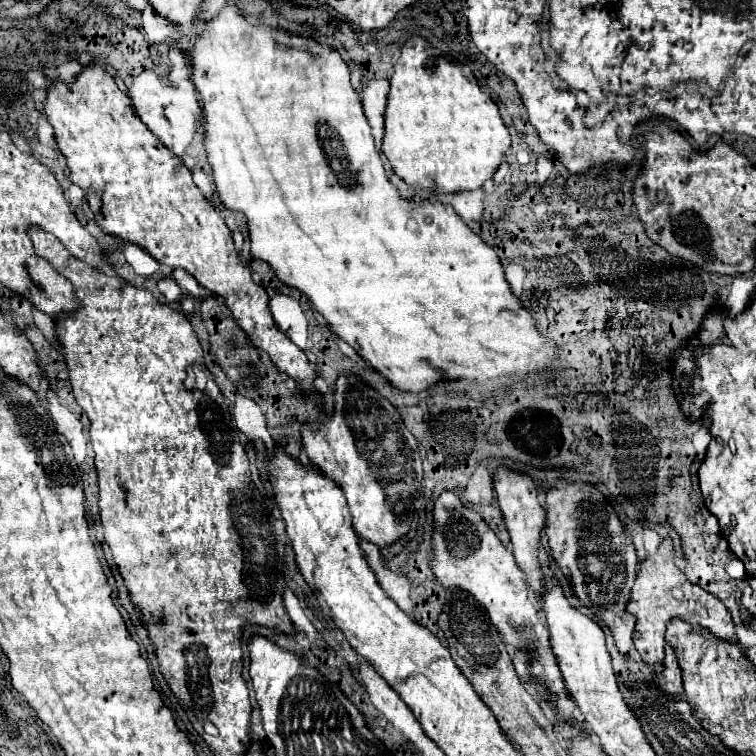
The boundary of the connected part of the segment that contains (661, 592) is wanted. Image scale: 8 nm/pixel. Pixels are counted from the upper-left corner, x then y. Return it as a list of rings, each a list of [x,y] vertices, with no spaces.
[[[666,537],[660,543],[658,551],[652,557],[646,557],[644,561],[640,561],[638,571],[636,571],[636,583],[630,591],[630,601],[628,601],[626,609],[636,617],[634,647],[640,653],[642,661],[650,663],[654,667],[662,665],[666,623],[672,617],[684,617],[684,621],[688,621],[692,625],[702,625],[720,639],[734,641],[734,623],[732,623],[728,609],[716,595],[686,581],[684,573],[674,563],[674,545],[672,545],[670,537]]]

